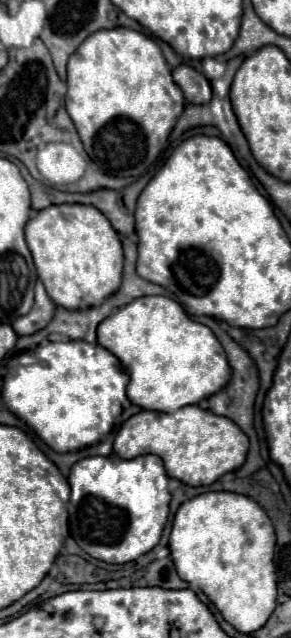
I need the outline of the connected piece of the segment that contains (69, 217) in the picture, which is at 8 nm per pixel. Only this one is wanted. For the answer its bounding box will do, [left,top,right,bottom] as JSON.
[25,204,123,310]

